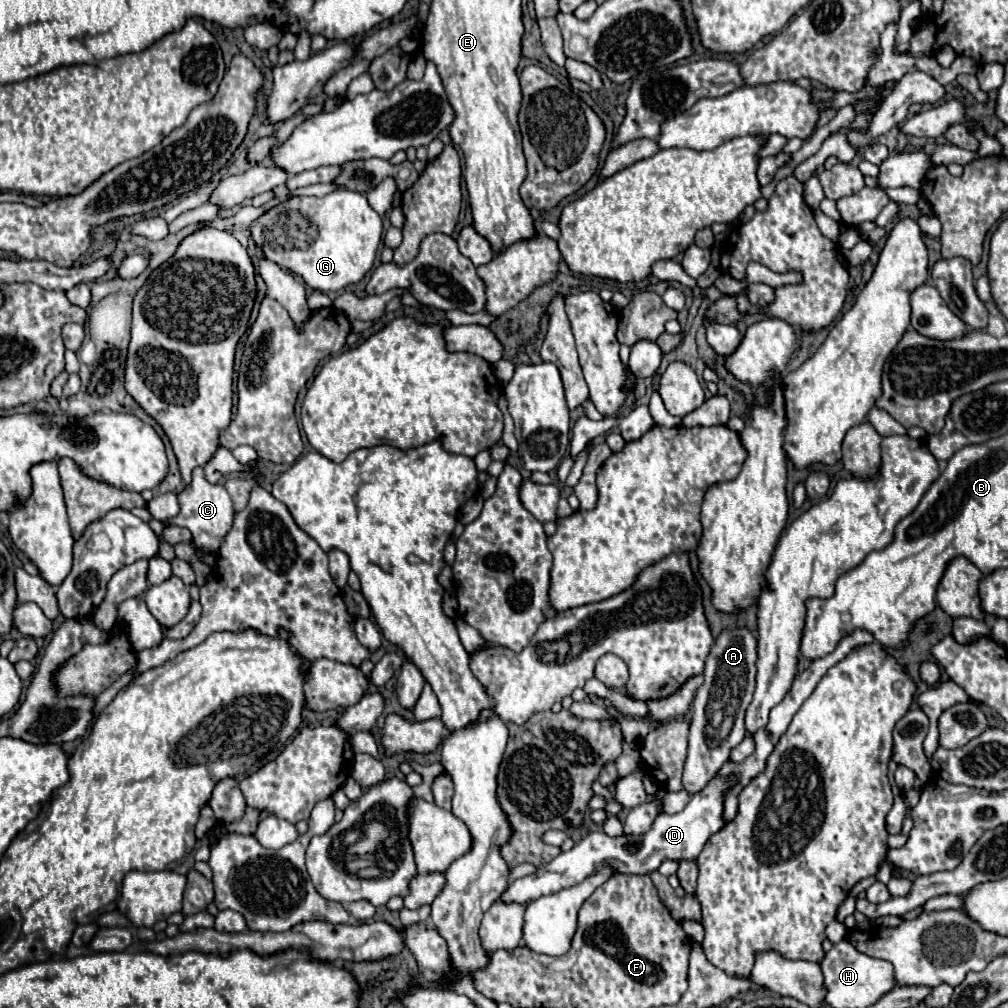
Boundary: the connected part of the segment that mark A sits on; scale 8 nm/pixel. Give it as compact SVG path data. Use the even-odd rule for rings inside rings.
M746 627L724 631L712 645L704 669L704 685L698 689L692 703L690 721L690 745L684 763L684 789L694 795L700 791L718 769L728 761L730 749L742 743L746 737L744 713L752 701L756 677L756 639Z

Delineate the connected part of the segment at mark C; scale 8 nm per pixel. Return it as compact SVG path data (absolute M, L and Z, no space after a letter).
M196 467L192 471L192 481L178 495L178 501L180 501L180 513L176 517L172 517L172 519L166 519L164 525L178 525L178 527L190 529L190 533L196 539L196 545L200 549L216 553L220 549L220 543L222 543L224 535L230 531L232 519L234 519L232 499L226 493L226 489L222 485L208 483L206 477L204 477L202 467Z

